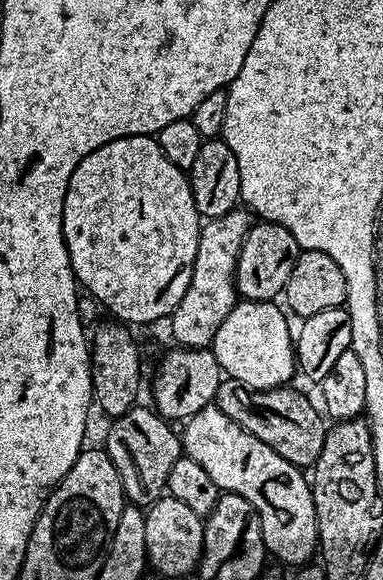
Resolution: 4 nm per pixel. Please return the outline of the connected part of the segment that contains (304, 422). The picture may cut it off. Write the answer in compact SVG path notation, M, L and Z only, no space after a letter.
M224 378L218 386L214 404L222 410L222 414L226 414L226 418L238 422L238 426L254 434L254 438L266 442L270 450L282 454L286 462L295 464L301 470L311 469L322 453L328 432L326 423L324 424L325 417L319 407L316 409L302 393L295 392L292 386L248 388L236 380Z

